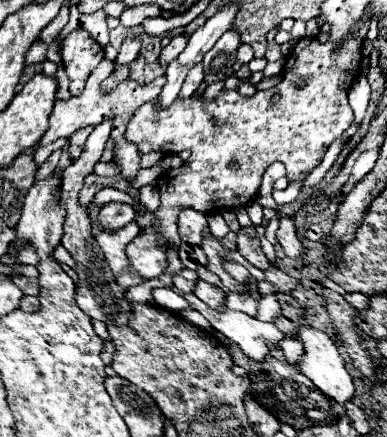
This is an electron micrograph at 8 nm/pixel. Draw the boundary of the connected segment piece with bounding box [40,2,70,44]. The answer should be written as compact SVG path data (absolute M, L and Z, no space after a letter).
M66 2L62 8L60 8L60 12L58 12L58 16L42 30L42 34L40 34L40 38L46 42L46 44L50 44L56 36L58 36L58 32L68 24L68 8L70 8L70 4Z

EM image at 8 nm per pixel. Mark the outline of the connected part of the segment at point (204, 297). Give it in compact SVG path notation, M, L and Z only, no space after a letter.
M198 280L198 284L196 284L196 288L194 288L194 294L202 300L202 302L206 302L210 308L214 308L214 310L224 310L226 306L224 306L224 292L218 288L218 286L212 286L212 284L208 284L208 282L202 282L202 280Z

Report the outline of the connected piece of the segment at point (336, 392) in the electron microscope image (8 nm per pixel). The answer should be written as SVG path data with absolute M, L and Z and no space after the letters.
M302 326L298 330L298 336L302 338L302 344L304 344L304 356L302 360L298 362L298 370L302 374L306 374L314 386L318 390L322 390L326 396L330 396L332 400L336 400L338 404L346 404L348 400L354 398L354 382L352 382L352 376L348 374L346 370L346 364L344 364L344 358L338 350L338 344L326 334L326 332L320 332L320 330L314 330L310 326Z

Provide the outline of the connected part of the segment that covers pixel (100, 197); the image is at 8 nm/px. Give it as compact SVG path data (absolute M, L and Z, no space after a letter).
M106 186L106 188L102 188L102 190L98 190L96 192L96 196L92 198L92 202L90 202L90 206L88 206L88 210L90 208L94 208L94 206L104 206L106 202L110 202L110 200L116 200L116 202L132 202L132 198L130 196L126 196L124 192L120 192L120 190L116 190L116 188L110 188L110 186Z

